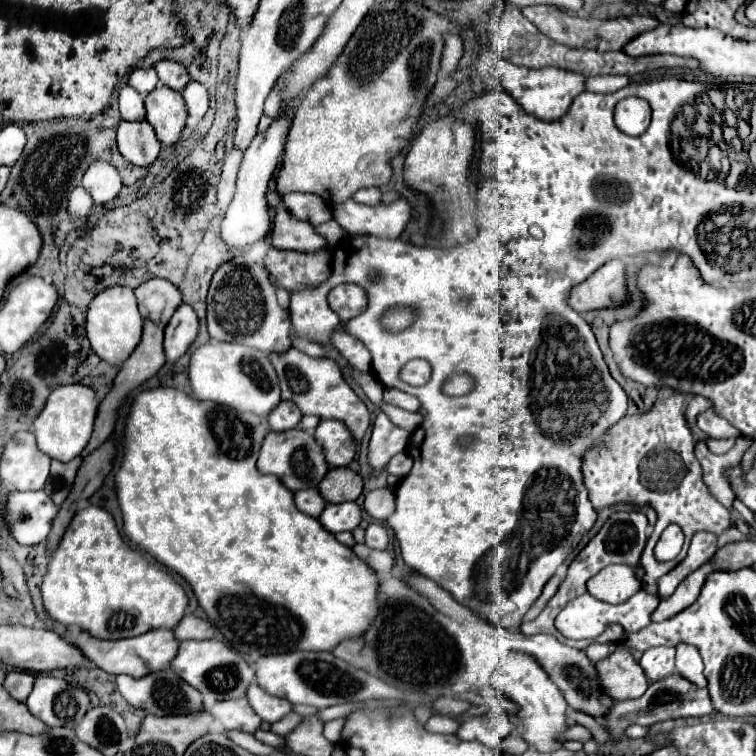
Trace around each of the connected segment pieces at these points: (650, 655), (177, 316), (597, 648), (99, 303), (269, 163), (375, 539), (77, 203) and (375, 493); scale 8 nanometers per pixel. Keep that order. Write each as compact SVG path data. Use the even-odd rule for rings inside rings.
M650 647L644 651L640 659L640 667L648 675L650 681L664 679L674 671L674 647Z
M182 303L166 325L164 333L166 359L176 361L180 355L184 355L192 345L192 341L196 339L196 335L198 335L198 317L190 305Z
M592 643L588 649L586 649L586 655L592 659L592 663L598 663L600 659L608 657L608 653L614 651L616 645L600 645L600 643Z
M118 285L100 291L88 305L86 335L92 345L92 351L100 359L112 365L120 365L132 353L132 347L136 347L142 335L142 315L136 307L134 291L130 287L118 287Z
M294 109L292 111L284 111L282 115L278 115L272 125L264 131L258 133L252 143L248 145L248 149L244 151L244 159L238 171L238 181L236 181L236 193L232 203L226 209L224 221L222 221L222 239L232 245L232 247L244 247L244 245L252 245L260 239L266 237L268 229L270 229L270 217L268 217L268 205L266 205L266 189L268 189L268 181L284 153L284 145L286 145L286 135L290 129L290 121L292 121Z
M370 523L366 527L366 545L370 549L386 549L388 543L390 543L390 539L388 539L388 531L384 525Z
M74 187L72 193L70 193L70 205L68 205L68 211L72 217L88 217L88 213L92 211L92 197L88 195L88 191L84 187Z
M389 487L372 490L364 499L364 509L370 517L386 521L394 511L394 491Z

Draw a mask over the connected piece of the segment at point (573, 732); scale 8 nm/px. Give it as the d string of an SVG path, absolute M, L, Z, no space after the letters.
M576 725L576 727L570 727L570 729L568 729L568 735L564 735L564 739L574 739L574 741L590 741L590 739L594 739L594 737L592 737L592 733L590 733L586 727Z

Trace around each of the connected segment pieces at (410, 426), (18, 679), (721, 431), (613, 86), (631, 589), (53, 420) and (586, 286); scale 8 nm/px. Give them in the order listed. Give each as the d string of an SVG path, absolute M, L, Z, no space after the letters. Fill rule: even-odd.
M382 403L380 409L392 419L394 425L398 425L398 427L402 427L402 429L408 429L408 431L414 431L414 429L420 427L422 421L424 421L422 413L408 413L408 411L404 411L404 409L400 409L400 407L394 407L394 405Z
M10 671L10 673L6 675L6 681L4 681L4 689L6 689L12 697L20 699L22 703L24 703L26 697L30 695L32 685L34 685L34 675L32 675L32 673L26 673L26 671Z
M706 409L698 415L698 427L712 439L736 439L736 435L740 435L740 431L722 419L722 415L716 415L714 409Z
M600 75L593 76L586 81L586 89L594 93L614 93L622 87L626 87L630 79L626 75Z
M608 565L588 581L588 593L606 603L624 603L642 589L636 571L632 565Z
M80 383L56 387L50 393L42 413L34 419L34 435L38 441L38 449L46 453L50 459L58 459L62 463L68 463L70 459L78 457L92 435L96 409L98 409L98 401L90 387Z
M620 259L608 261L584 283L576 285L570 293L570 305L578 313L598 309L618 309L626 303L628 303L626 265Z

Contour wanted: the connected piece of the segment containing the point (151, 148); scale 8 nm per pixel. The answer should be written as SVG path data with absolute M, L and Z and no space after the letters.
M122 121L118 127L118 151L138 167L150 167L162 145L148 121Z

